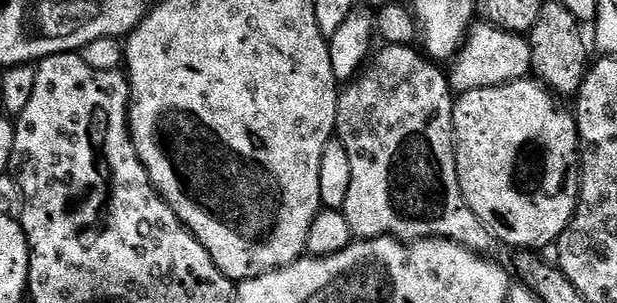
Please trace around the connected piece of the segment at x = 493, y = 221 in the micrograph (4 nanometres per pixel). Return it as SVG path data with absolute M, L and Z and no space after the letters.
M535 80L511 81L498 87L486 87L478 91L459 94L455 98L454 107L454 135L456 136L456 166L458 167L458 183L462 187L462 195L486 223L486 227L494 234L501 246L513 245L516 251L544 251L547 245L555 246L562 234L568 229L568 224L576 214L576 202L580 199L580 136L576 130L576 119L571 108L568 109L563 100L553 93L547 85Z

